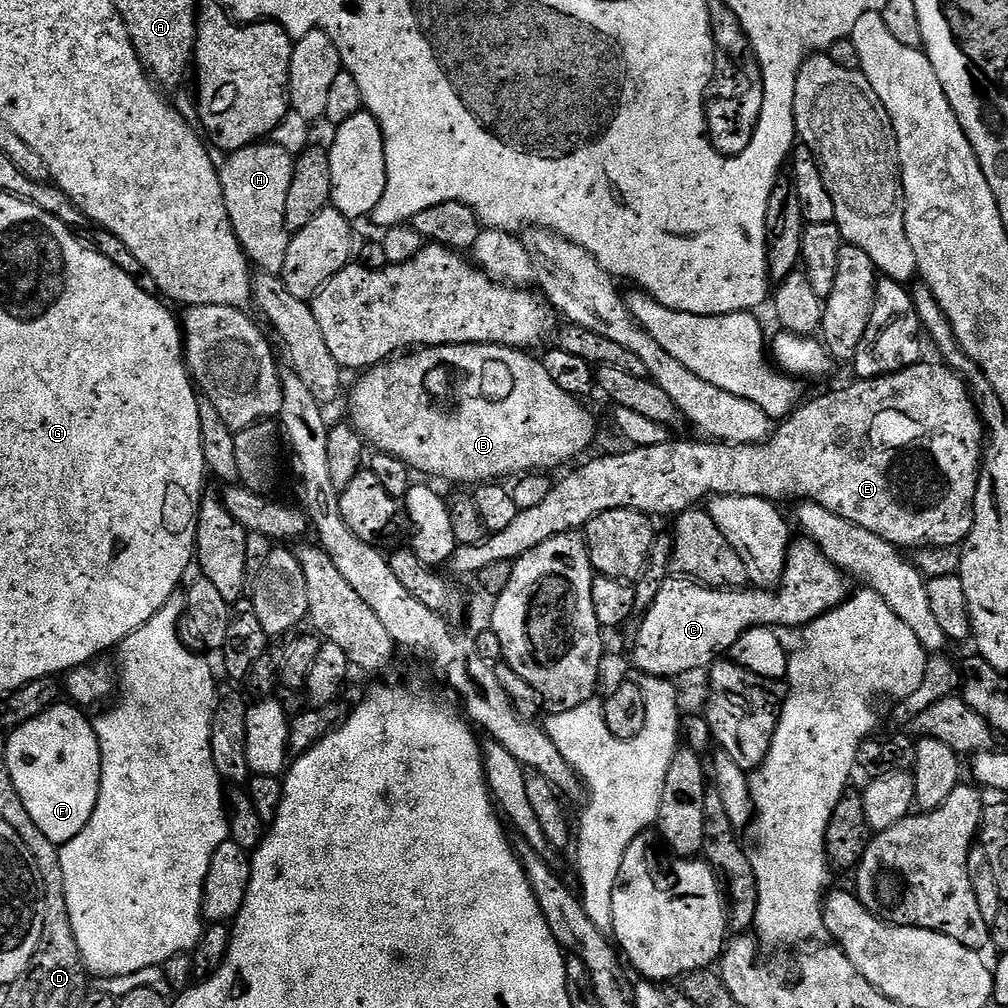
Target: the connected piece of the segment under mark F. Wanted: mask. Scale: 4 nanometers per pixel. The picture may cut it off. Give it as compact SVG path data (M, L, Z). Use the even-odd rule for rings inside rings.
M63 703L42 708L24 724L13 727L7 733L6 750L10 778L14 778L30 818L58 846L70 842L90 822L90 814L98 806L102 782L102 754L93 721L88 721L77 705Z

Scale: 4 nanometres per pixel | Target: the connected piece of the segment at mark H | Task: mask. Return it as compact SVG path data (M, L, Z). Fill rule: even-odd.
M273 142L247 144L219 165L224 205L244 255L261 273L284 271L290 233L286 226L286 194L292 181L294 156Z

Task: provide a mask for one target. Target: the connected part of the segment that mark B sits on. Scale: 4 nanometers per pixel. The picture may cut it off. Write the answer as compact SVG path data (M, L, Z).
M438 344L435 346L424 346L419 350L412 350L409 356L401 355L399 358L389 358L384 361L382 364L375 365L363 373L364 376L356 385L352 388L352 401L349 402L348 408L352 411L352 417L350 417L350 423L361 436L364 437L365 441L373 449L379 450L381 452L386 452L388 454L394 454L402 462L406 462L409 466L409 469L413 473L419 474L419 472L425 472L428 476L437 476L440 480L453 480L456 484L472 484L471 486L479 486L485 482L500 482L505 478L503 476L512 476L515 472L520 472L519 474L536 474L541 470L548 470L544 468L556 468L559 464L564 464L567 460L572 460L592 439L596 436L596 420L583 408L581 401L577 397L566 394L566 390L561 390L554 381L550 378L550 374L546 374L543 363L539 359L531 360L529 353L527 351L521 350L519 348L504 348L500 344Z

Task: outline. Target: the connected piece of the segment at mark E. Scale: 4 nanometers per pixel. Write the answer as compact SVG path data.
M921 362L901 372L895 372L889 376L879 376L873 380L857 379L856 384L849 388L840 388L837 392L828 392L817 400L805 399L789 416L779 421L778 427L769 435L768 439L759 444L725 444L723 442L704 442L708 444L695 444L692 440L669 439L667 444L658 446L646 446L645 448L629 447L629 452L616 452L613 456L600 456L597 460L588 460L581 468L573 470L569 476L564 476L560 481L549 487L546 498L537 504L529 503L527 508L517 511L514 522L506 526L506 530L498 530L485 535L484 539L474 545L459 545L453 551L452 557L446 561L447 567L452 567L460 576L468 576L483 572L486 566L494 566L494 562L515 562L522 554L534 550L542 542L546 542L552 536L563 536L573 530L583 529L589 521L594 519L599 512L606 510L618 510L619 508L632 508L635 512L642 512L649 517L656 516L675 517L686 512L690 508L697 507L701 502L714 496L760 496L763 500L781 502L787 496L801 496L804 502L811 502L846 518L846 522L854 522L854 526L862 526L862 530L870 530L870 534L878 534L886 542L895 544L901 550L908 548L952 548L963 545L968 539L970 530L974 526L974 502L976 501L976 487L980 481L980 466L982 463L982 449L986 444L986 429L981 421L975 399L964 379L957 372L943 363L927 364Z

